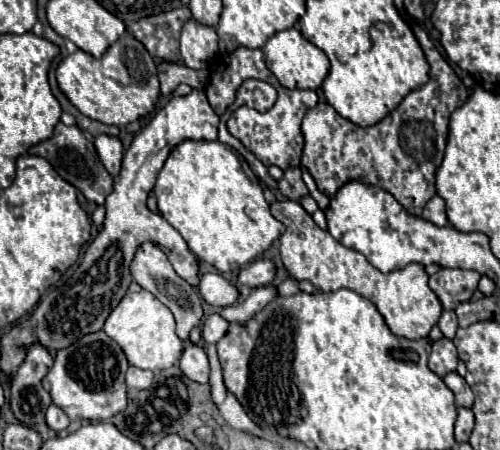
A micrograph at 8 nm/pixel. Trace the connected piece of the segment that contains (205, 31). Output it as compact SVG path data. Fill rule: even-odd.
M190 19L182 27L180 37L182 61L190 69L208 69L212 57L218 53L218 35L212 27L200 25Z

